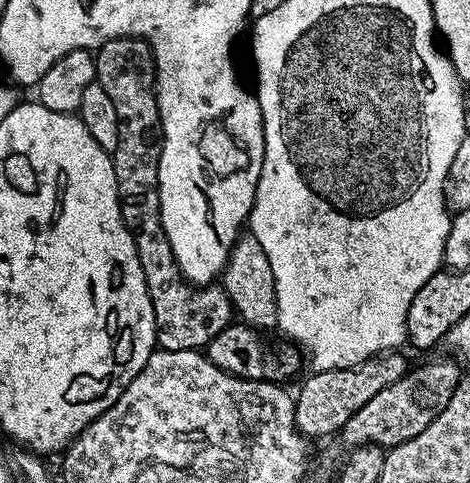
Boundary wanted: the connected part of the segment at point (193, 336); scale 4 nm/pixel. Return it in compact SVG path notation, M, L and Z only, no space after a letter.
M113 38L103 43L96 51L96 81L103 88L107 88L107 96L111 96L111 101L115 103L115 112L119 112L119 144L111 152L111 165L115 168L121 215L125 221L126 230L129 230L133 237L133 248L139 256L141 273L147 284L149 305L155 312L157 346L162 350L201 350L208 347L209 341L219 336L223 328L231 325L235 318L235 311L229 302L228 295L220 285L210 284L204 288L198 288L182 278L171 244L163 232L161 209L157 199L158 142L163 119L157 107L157 95L151 85L150 75L148 78L141 70L128 70L125 67L125 58L145 58L148 54L150 57L151 47L144 38Z

